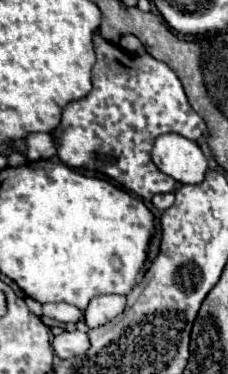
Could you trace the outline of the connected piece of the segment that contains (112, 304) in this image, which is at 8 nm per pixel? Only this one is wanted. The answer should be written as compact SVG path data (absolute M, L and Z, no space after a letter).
M97 295L89 301L89 307L85 309L85 321L87 327L99 327L109 321L113 321L121 309L125 309L125 297L123 295Z

